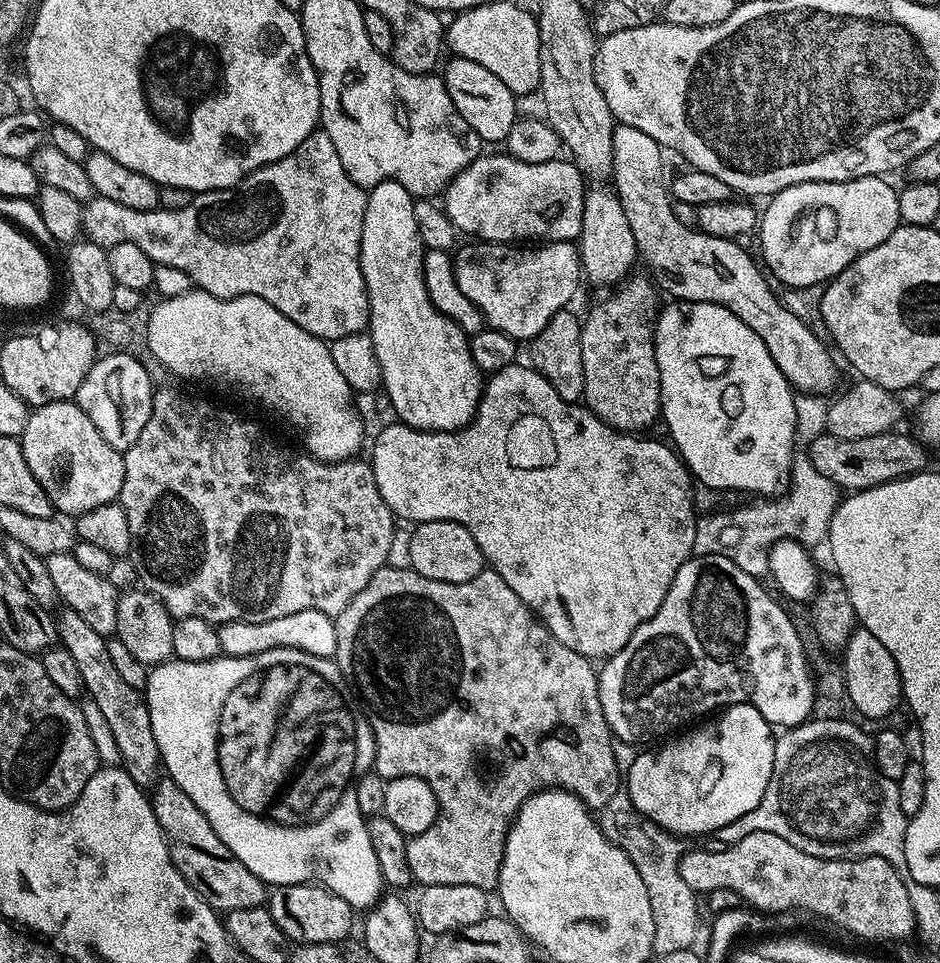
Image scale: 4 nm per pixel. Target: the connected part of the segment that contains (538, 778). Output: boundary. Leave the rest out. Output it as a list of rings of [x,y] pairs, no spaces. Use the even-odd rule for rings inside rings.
[[[387,566],[380,568],[374,578],[370,578],[370,582],[366,582],[366,586],[362,590],[358,590],[358,594],[354,594],[354,598],[350,602],[350,606],[346,606],[346,610],[342,610],[342,614],[334,617],[336,621],[336,633],[338,634],[338,646],[336,647],[336,655],[334,657],[336,665],[340,668],[345,680],[348,681],[351,691],[358,697],[364,705],[362,711],[368,717],[368,725],[372,727],[372,733],[376,739],[376,762],[374,770],[380,775],[384,781],[393,780],[394,778],[402,778],[403,776],[413,776],[414,778],[422,778],[430,786],[430,790],[434,790],[434,798],[438,798],[438,806],[440,813],[435,822],[430,826],[430,830],[426,830],[422,834],[411,837],[406,846],[406,862],[410,866],[410,874],[413,881],[417,885],[427,886],[429,884],[437,884],[438,886],[478,886],[485,890],[492,890],[500,883],[500,867],[502,866],[502,858],[504,857],[504,843],[508,837],[508,831],[512,828],[512,821],[516,815],[520,813],[520,808],[526,801],[532,797],[535,792],[543,792],[545,790],[563,790],[565,792],[574,793],[580,801],[590,810],[599,810],[606,806],[606,802],[614,797],[614,794],[622,788],[622,767],[615,761],[613,747],[611,742],[613,739],[612,732],[608,729],[606,718],[602,714],[602,702],[600,701],[600,681],[598,679],[597,669],[594,667],[593,661],[588,657],[578,654],[574,650],[570,650],[570,646],[566,646],[562,642],[558,642],[558,638],[554,638],[554,634],[549,628],[540,621],[536,613],[530,611],[522,602],[522,598],[518,598],[518,594],[514,594],[514,590],[510,590],[510,586],[506,586],[506,582],[502,577],[494,571],[485,570],[478,573],[474,578],[470,578],[470,582],[434,582],[434,578],[422,578],[422,574],[418,574],[413,568],[389,568]]]

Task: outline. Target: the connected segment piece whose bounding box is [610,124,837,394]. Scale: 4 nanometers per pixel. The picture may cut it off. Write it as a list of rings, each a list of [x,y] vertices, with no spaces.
[[[625,124],[613,127],[610,180],[616,189],[617,198],[622,202],[622,210],[626,210],[626,219],[630,222],[630,231],[634,233],[639,259],[648,263],[649,270],[647,271],[651,279],[663,291],[665,288],[672,295],[669,297],[673,301],[690,304],[710,302],[720,304],[726,310],[730,310],[730,314],[742,318],[742,322],[746,322],[746,326],[750,326],[750,330],[754,330],[754,334],[758,334],[758,338],[766,342],[766,350],[770,350],[770,358],[774,358],[778,370],[782,370],[782,374],[797,393],[828,394],[828,391],[836,384],[837,360],[837,357],[830,351],[829,345],[827,343],[824,345],[818,333],[806,322],[802,322],[802,318],[798,318],[795,312],[786,310],[779,295],[775,291],[772,293],[771,286],[764,281],[765,273],[761,265],[759,263],[756,265],[752,261],[751,254],[740,245],[743,243],[711,236],[680,220],[677,209],[670,203],[670,188],[664,180],[663,155],[665,156],[665,153],[660,144],[654,142],[650,134],[642,134],[642,130],[634,130],[634,126]]]

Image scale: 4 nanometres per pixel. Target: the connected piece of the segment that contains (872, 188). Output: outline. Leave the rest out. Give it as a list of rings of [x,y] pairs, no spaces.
[[[863,176],[857,180],[847,180],[846,182],[802,182],[790,186],[786,190],[777,192],[775,196],[767,201],[768,204],[762,208],[762,215],[758,220],[758,237],[760,236],[760,252],[764,255],[763,263],[768,263],[767,271],[777,276],[781,280],[781,285],[789,288],[809,288],[810,286],[825,285],[832,280],[842,270],[846,270],[846,266],[850,266],[862,254],[866,254],[866,250],[874,250],[874,246],[878,246],[882,242],[886,242],[886,238],[890,238],[890,234],[894,234],[894,230],[899,228],[902,221],[898,214],[898,198],[896,197],[897,189],[891,188],[887,184],[887,179],[878,176]]]

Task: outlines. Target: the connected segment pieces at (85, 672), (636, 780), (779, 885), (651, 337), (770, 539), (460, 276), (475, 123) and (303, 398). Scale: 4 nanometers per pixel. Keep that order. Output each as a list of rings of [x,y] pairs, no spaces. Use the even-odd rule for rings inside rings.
[[[66,607],[59,609],[55,617],[56,631],[59,643],[78,662],[78,670],[82,673],[84,692],[102,709],[110,731],[114,733],[114,742],[118,742],[120,764],[134,778],[139,788],[148,790],[161,779],[162,765],[158,742],[154,742],[154,726],[150,726],[150,710],[147,699],[141,689],[130,686],[118,675],[118,669],[113,665],[108,649],[108,640],[95,630],[90,630],[82,617],[74,614],[74,610]],[[60,612],[60,616],[59,616]]]
[[[729,704],[712,719],[704,722],[709,724],[701,723],[696,726],[701,728],[693,727],[688,730],[693,732],[685,731],[680,734],[685,736],[677,735],[672,738],[677,740],[672,740],[661,748],[641,751],[626,770],[626,789],[634,806],[646,819],[653,820],[658,827],[674,836],[705,838],[717,834],[732,822],[737,822],[738,818],[749,814],[754,806],[758,806],[758,802],[762,802],[762,794],[766,794],[766,786],[774,770],[776,736],[773,725],[762,718],[762,714],[758,714],[752,704]]]
[[[773,832],[748,834],[740,841],[729,843],[723,853],[710,854],[698,846],[680,857],[680,872],[690,890],[697,894],[707,894],[714,890],[734,890],[748,908],[762,913],[787,911],[789,905],[803,904],[807,908],[816,908],[817,915],[827,920],[829,925],[837,924],[864,940],[894,940],[904,942],[911,932],[917,931],[916,911],[910,905],[906,894],[906,884],[897,878],[896,873],[882,860],[863,860],[856,864],[825,863],[803,856],[802,850],[786,838],[778,838]]]
[[[637,274],[629,275],[628,279],[615,285],[611,289],[612,292],[608,296],[608,300],[600,300],[588,312],[588,317],[583,317],[580,325],[580,333],[582,334],[582,374],[586,374],[586,382],[584,383],[584,398],[583,403],[596,417],[602,422],[606,422],[612,428],[617,428],[619,432],[629,434],[640,434],[648,428],[652,423],[661,419],[660,414],[660,375],[658,374],[658,362],[656,361],[656,318],[658,309],[661,307],[662,300],[656,297],[658,288],[655,283],[647,275],[636,276]]]
[[[798,452],[793,455],[792,468],[789,472],[789,488],[775,498],[762,498],[756,500],[750,506],[742,506],[728,512],[712,512],[709,516],[701,515],[696,521],[696,533],[694,534],[693,553],[698,556],[724,556],[730,558],[740,567],[747,567],[748,572],[757,578],[765,577],[769,571],[769,550],[782,540],[797,540],[806,548],[814,548],[827,539],[830,518],[840,501],[840,489],[830,482],[824,474],[819,474],[813,460],[806,452]]]
[[[553,240],[551,242],[541,243],[539,246],[513,246],[512,244],[494,244],[491,242],[468,242],[468,245],[457,247],[452,256],[452,269],[454,270],[454,278],[458,282],[458,290],[462,290],[462,294],[466,294],[466,298],[470,298],[470,302],[474,302],[474,306],[478,306],[478,310],[484,315],[484,323],[489,328],[498,330],[502,334],[506,334],[510,339],[517,342],[530,342],[540,333],[542,326],[546,326],[546,322],[550,322],[550,318],[554,318],[554,314],[565,311],[569,307],[568,304],[576,296],[576,291],[582,285],[582,269],[580,266],[580,250],[575,243],[567,240]]]
[[[453,55],[448,65],[442,68],[442,79],[446,90],[450,94],[450,102],[462,114],[462,118],[468,124],[471,131],[480,135],[481,141],[492,144],[507,141],[510,134],[510,126],[518,119],[516,112],[516,92],[498,78],[498,74],[490,74],[486,66],[478,66],[478,62],[472,62],[468,58]]]
[[[193,290],[186,294],[157,299],[149,314],[149,346],[156,362],[164,365],[173,377],[201,380],[220,388],[233,388],[248,400],[261,404],[280,420],[300,431],[303,447],[309,456],[337,464],[357,455],[364,440],[364,420],[352,405],[354,393],[334,363],[332,349],[314,334],[306,334],[302,326],[290,322],[286,314],[274,310],[261,296],[235,296],[229,300],[214,298],[208,292]]]

